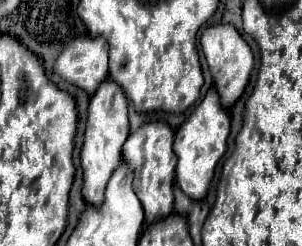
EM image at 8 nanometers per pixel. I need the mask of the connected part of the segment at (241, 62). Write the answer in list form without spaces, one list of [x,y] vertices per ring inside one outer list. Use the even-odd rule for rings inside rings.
[[[215,24],[215,26],[209,26],[203,30],[201,50],[209,64],[215,88],[221,96],[221,104],[225,108],[231,108],[235,104],[235,100],[243,94],[243,90],[249,82],[251,70],[253,70],[253,52],[251,52],[249,44],[239,36],[239,32],[235,30],[233,24]]]

